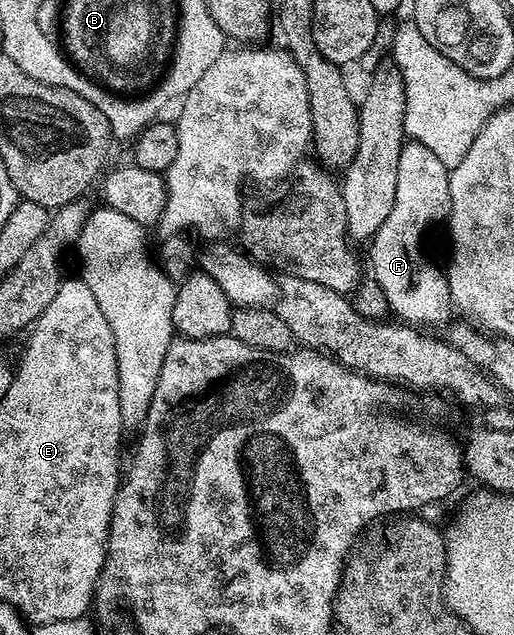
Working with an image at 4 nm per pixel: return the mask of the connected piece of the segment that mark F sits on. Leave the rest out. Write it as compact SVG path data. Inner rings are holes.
M406 142L399 157L397 192L395 194L393 208L391 209L387 219L385 219L383 224L380 225L380 229L374 233L369 243L369 246L371 246L369 249L369 265L373 273L371 274L372 280L377 283L381 287L383 293L385 293L385 297L390 307L390 312L394 316L397 316L400 320L403 320L411 325L418 325L421 327L426 327L425 325L441 325L446 321L447 317L453 313L453 304L451 302L451 295L448 289L446 272L440 264L438 266L431 258L427 257L425 253L425 243L427 241L427 237L437 225L442 226L446 222L447 215L451 211L451 202L449 201L449 175L450 170L441 163L441 161L439 161L439 158L435 155L435 153L433 153L433 151L431 151L431 149L425 147L425 145L419 142Z

